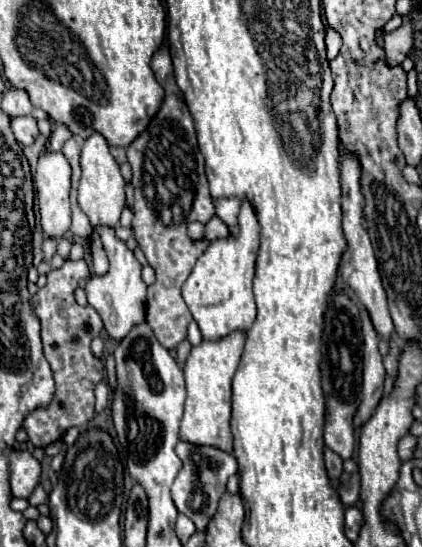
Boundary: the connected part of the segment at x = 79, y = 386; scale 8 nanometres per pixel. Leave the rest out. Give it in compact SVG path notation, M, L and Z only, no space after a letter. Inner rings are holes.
M65 261L61 269L47 273L47 285L33 295L33 307L37 317L41 319L41 341L43 341L43 355L51 365L55 377L55 399L47 409L33 411L23 429L27 431L31 443L35 447L47 447L59 441L69 427L85 427L93 419L93 405L95 385L105 377L105 365L91 353L91 341L103 329L101 317L93 307L81 307L75 301L77 281L81 277L89 277L87 263L81 261Z

